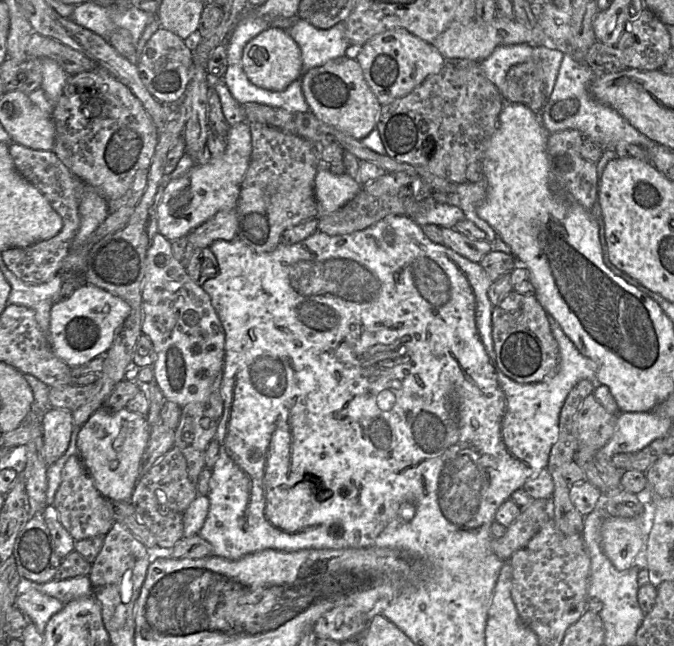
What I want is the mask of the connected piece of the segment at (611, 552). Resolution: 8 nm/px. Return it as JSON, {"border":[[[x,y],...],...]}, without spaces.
{"border":[[[607,516],[602,523],[601,539],[602,549],[615,569],[625,571],[644,554],[644,521],[639,516]]]}

